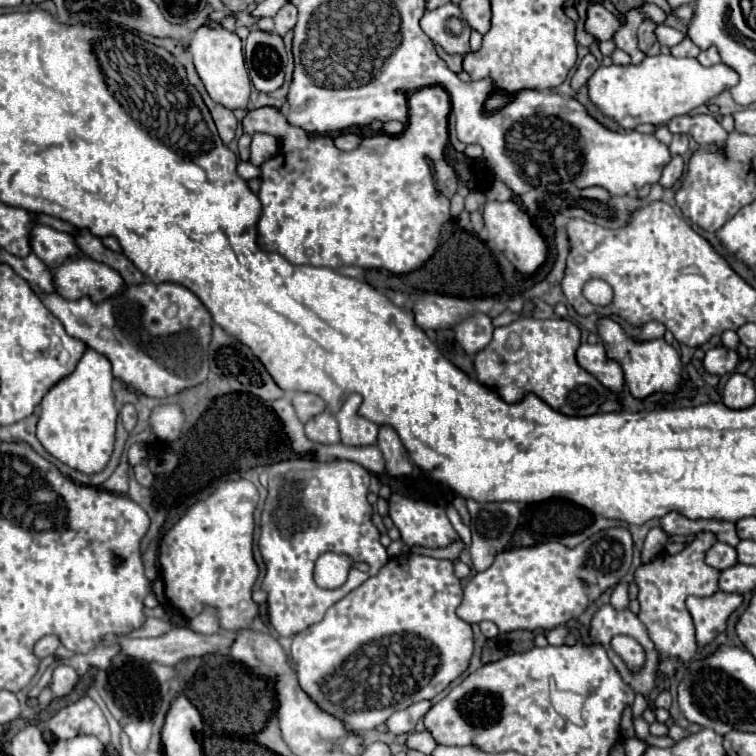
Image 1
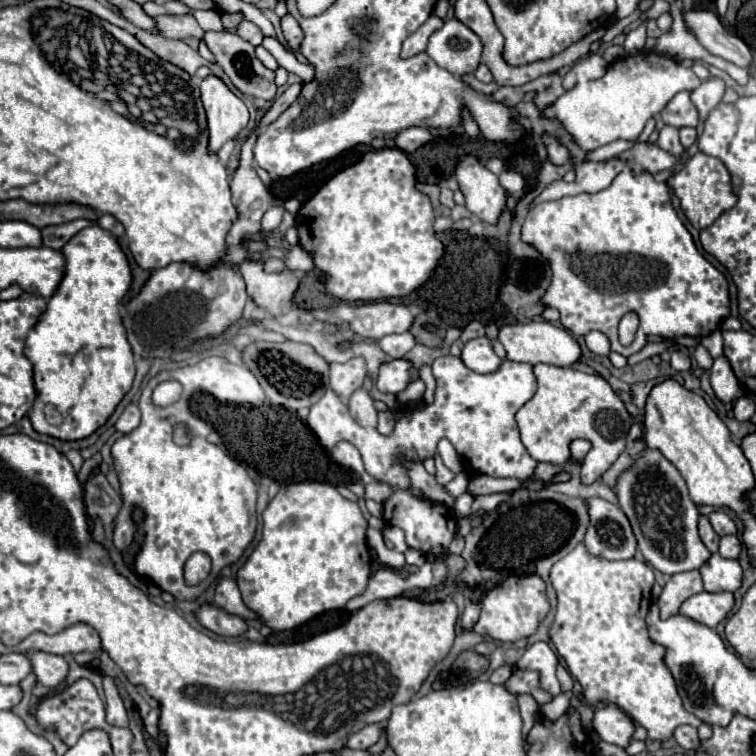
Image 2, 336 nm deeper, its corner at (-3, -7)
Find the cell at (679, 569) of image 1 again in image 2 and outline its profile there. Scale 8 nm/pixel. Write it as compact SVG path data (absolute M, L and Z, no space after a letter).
M697 569L673 575L669 583L663 587L663 593L659 595L659 601L657 601L661 609L661 617L669 619L671 615L677 615L681 603L701 591L703 591L703 581Z

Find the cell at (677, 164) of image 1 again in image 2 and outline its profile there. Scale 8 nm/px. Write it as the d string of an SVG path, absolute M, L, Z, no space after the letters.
M663 127L659 131L659 139L657 139L657 145L661 149L665 149L667 153L675 155L675 157L681 157L681 153L685 151L681 141L679 141L679 131L675 127Z

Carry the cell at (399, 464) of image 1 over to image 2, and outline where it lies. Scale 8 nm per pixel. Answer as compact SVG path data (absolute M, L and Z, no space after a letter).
M359 389L357 393L353 393L353 397L349 399L349 411L351 417L363 425L363 427L377 427L377 411L373 407L373 399L365 389Z

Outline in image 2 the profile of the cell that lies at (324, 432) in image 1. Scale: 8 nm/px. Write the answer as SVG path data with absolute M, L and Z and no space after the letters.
M339 441L339 443L331 449L331 457L333 457L339 465L343 465L343 467L355 471L355 473L361 477L363 483L371 483L371 477L365 473L361 455L359 455L359 451L357 451L355 445L351 445L351 443L347 443L347 441Z

